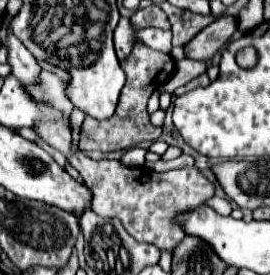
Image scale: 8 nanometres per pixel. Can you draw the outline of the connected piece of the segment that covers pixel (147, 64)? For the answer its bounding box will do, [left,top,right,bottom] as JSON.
[79,41,173,152]

